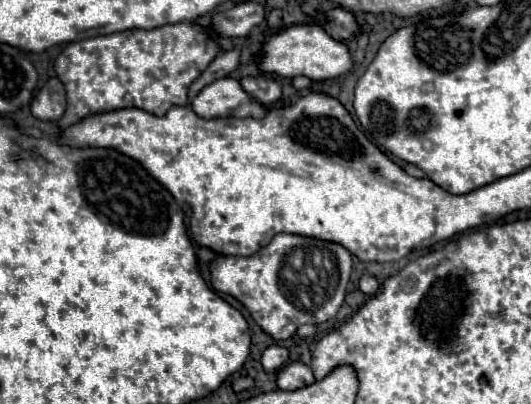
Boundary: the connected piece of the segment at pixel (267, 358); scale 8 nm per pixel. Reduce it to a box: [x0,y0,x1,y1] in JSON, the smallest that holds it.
[262,344,288,372]

